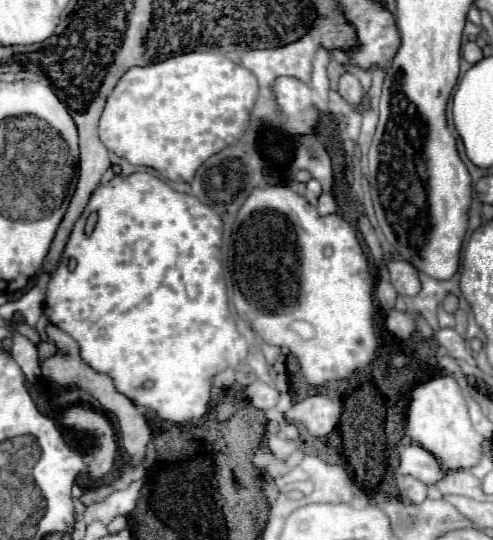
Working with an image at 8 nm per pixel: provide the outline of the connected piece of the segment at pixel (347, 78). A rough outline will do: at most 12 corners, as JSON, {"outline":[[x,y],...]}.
{"outline":[[352,73],[340,77],[338,91],[346,101],[364,109],[362,85]]}

